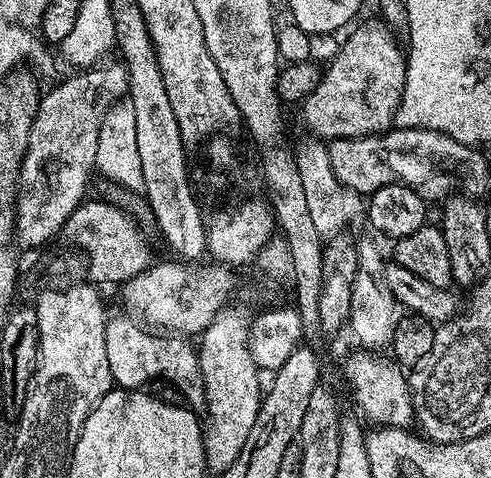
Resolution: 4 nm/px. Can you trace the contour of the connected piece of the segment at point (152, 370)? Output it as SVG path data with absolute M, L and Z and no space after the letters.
M122 314L116 315L115 318L114 315L107 317L106 320L108 368L115 383L123 390L133 390L145 387L145 382L149 378L163 378L182 393L181 401L189 409L195 412L205 411L204 376L200 372L200 360L195 343L182 336L157 338L154 334L145 334L140 327L134 326L133 317Z

